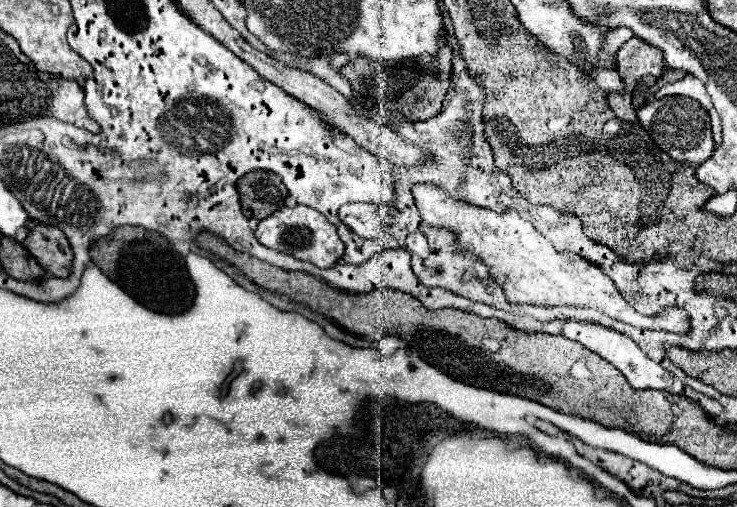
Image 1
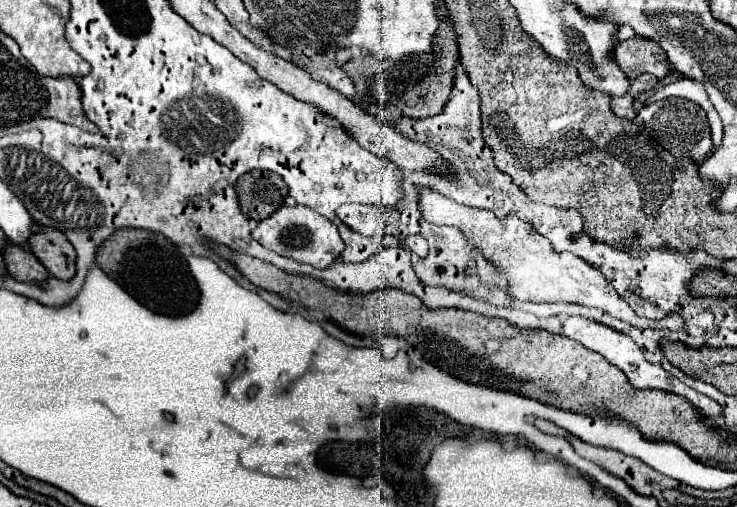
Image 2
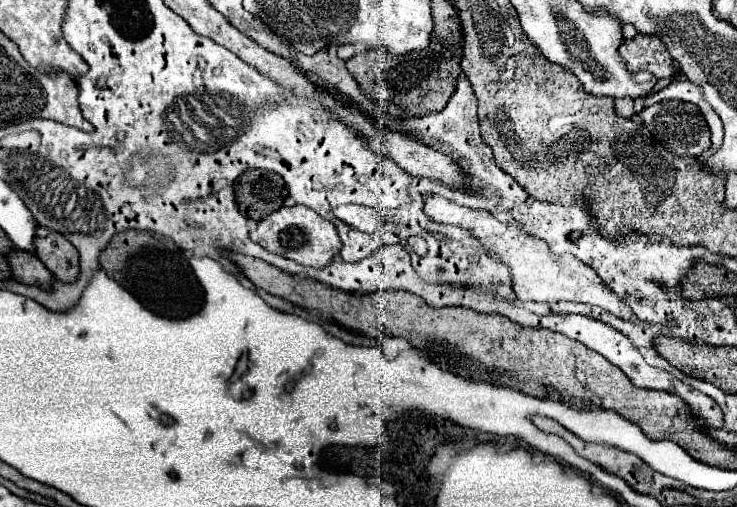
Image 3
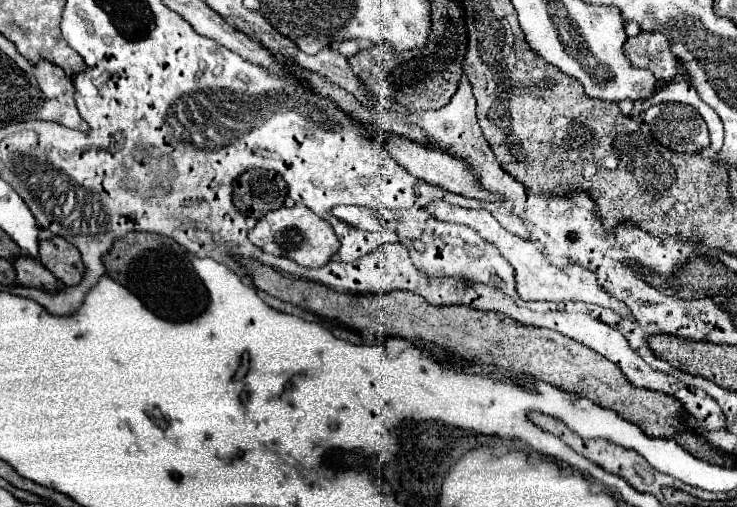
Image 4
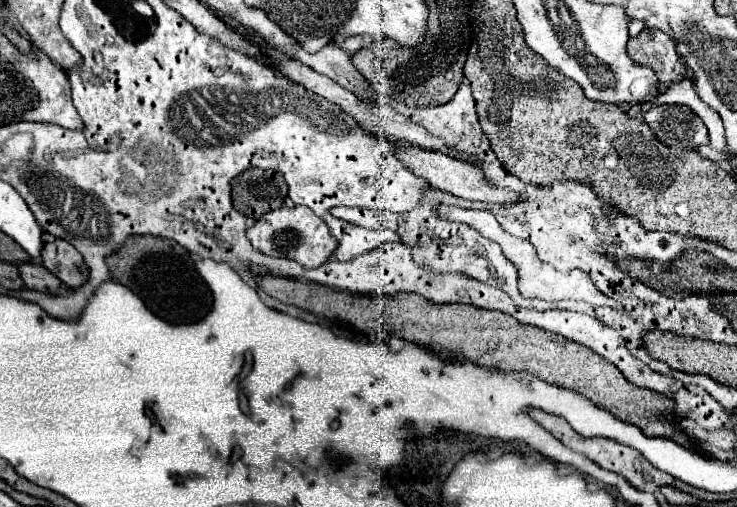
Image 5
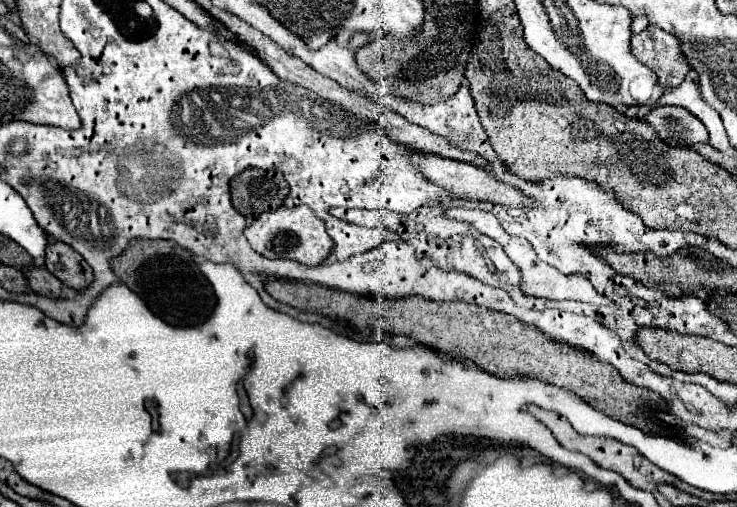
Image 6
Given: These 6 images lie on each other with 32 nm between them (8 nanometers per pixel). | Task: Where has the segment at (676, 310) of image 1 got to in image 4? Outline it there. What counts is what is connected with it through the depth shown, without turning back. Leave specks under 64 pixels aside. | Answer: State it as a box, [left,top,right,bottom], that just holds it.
[428,200,630,318]

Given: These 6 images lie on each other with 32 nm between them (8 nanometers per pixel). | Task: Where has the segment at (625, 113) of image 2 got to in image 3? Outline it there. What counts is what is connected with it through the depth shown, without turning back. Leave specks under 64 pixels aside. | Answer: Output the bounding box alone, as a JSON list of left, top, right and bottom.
[614,98,634,118]

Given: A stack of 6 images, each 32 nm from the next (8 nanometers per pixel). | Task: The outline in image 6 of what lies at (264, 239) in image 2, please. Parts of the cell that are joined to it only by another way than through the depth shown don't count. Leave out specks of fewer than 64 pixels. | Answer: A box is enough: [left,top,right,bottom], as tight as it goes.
[244,206,334,266]

